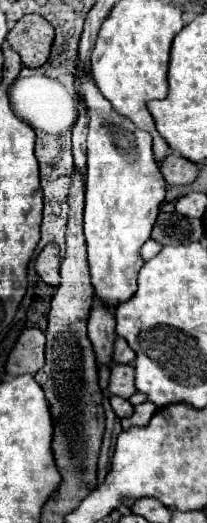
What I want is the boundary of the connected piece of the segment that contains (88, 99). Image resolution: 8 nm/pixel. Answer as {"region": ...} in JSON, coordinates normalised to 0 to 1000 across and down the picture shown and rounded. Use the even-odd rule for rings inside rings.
{"region":[[[377,141],[367,149],[435,226],[406,402],[435,528],[473,574],[522,589],[560,589],[657,558],[657,528],[696,509],[676,474],[725,459],[773,390],[792,386],[802,348],[734,298],[734,260],[657,245],[618,226],[560,218],[435,145]]]}

